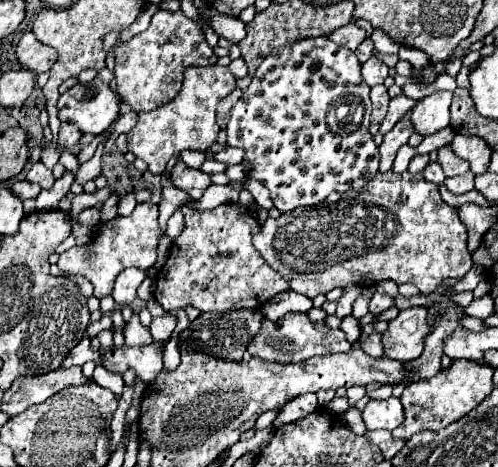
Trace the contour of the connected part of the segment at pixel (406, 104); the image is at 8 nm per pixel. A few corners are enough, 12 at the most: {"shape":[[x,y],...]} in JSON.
{"shape":[[403,96],[391,98],[379,132],[393,130],[397,120],[413,108],[415,100]]}

